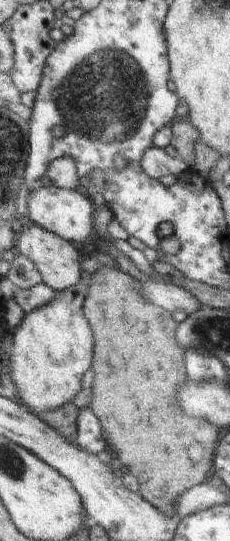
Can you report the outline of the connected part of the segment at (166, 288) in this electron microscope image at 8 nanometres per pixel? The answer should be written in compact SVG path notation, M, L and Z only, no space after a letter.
M156 281L137 282L141 285L139 292L144 295L144 299L167 312L180 310L193 314L202 307L201 301L195 295L179 286Z

